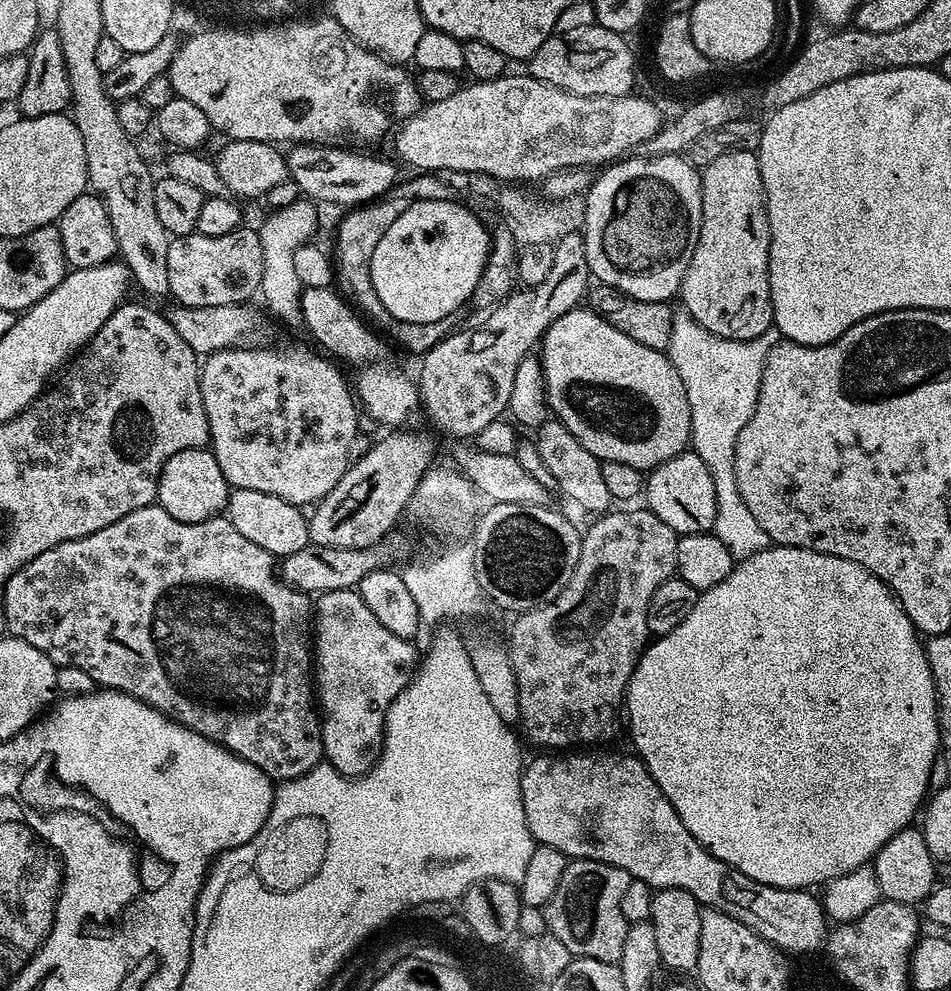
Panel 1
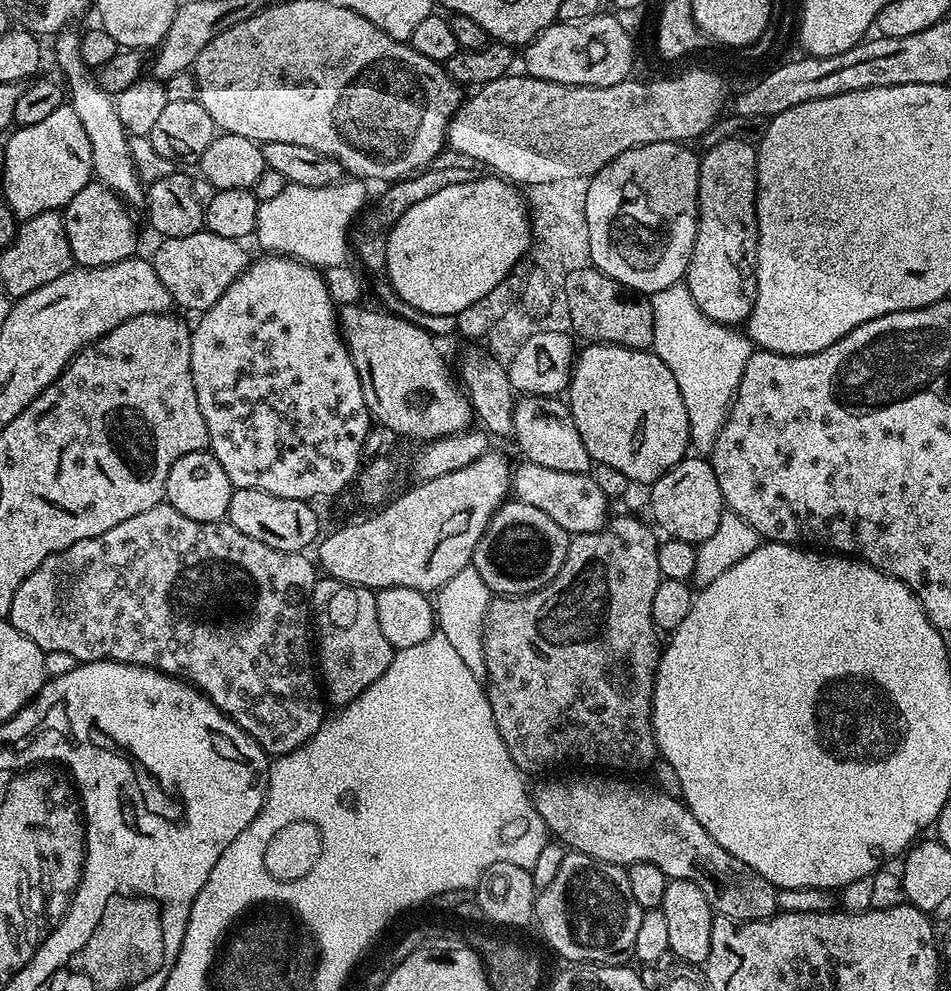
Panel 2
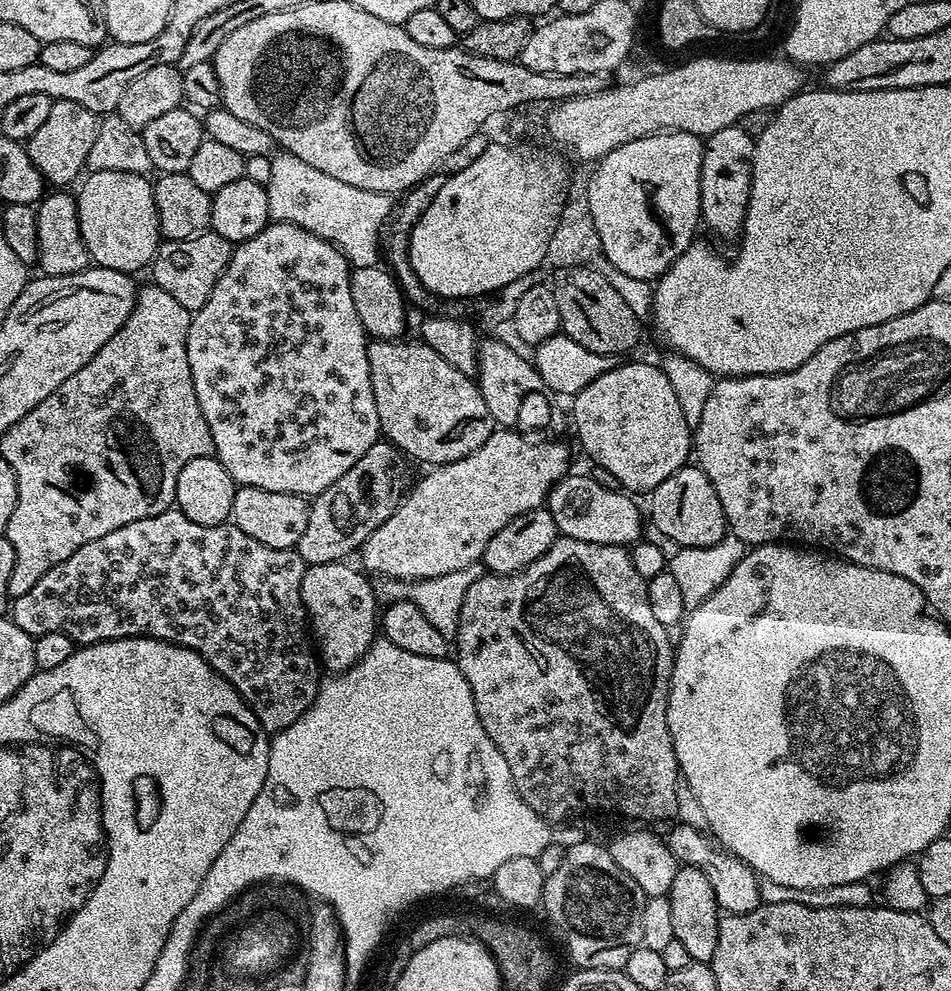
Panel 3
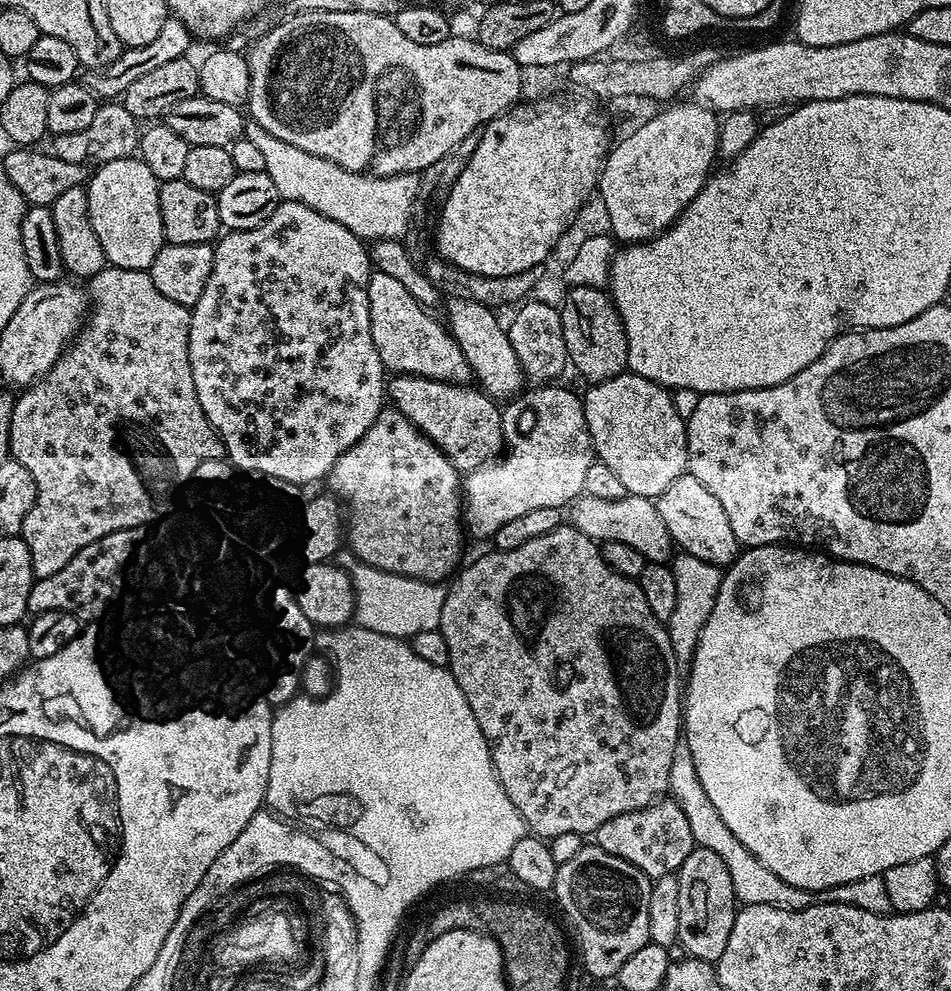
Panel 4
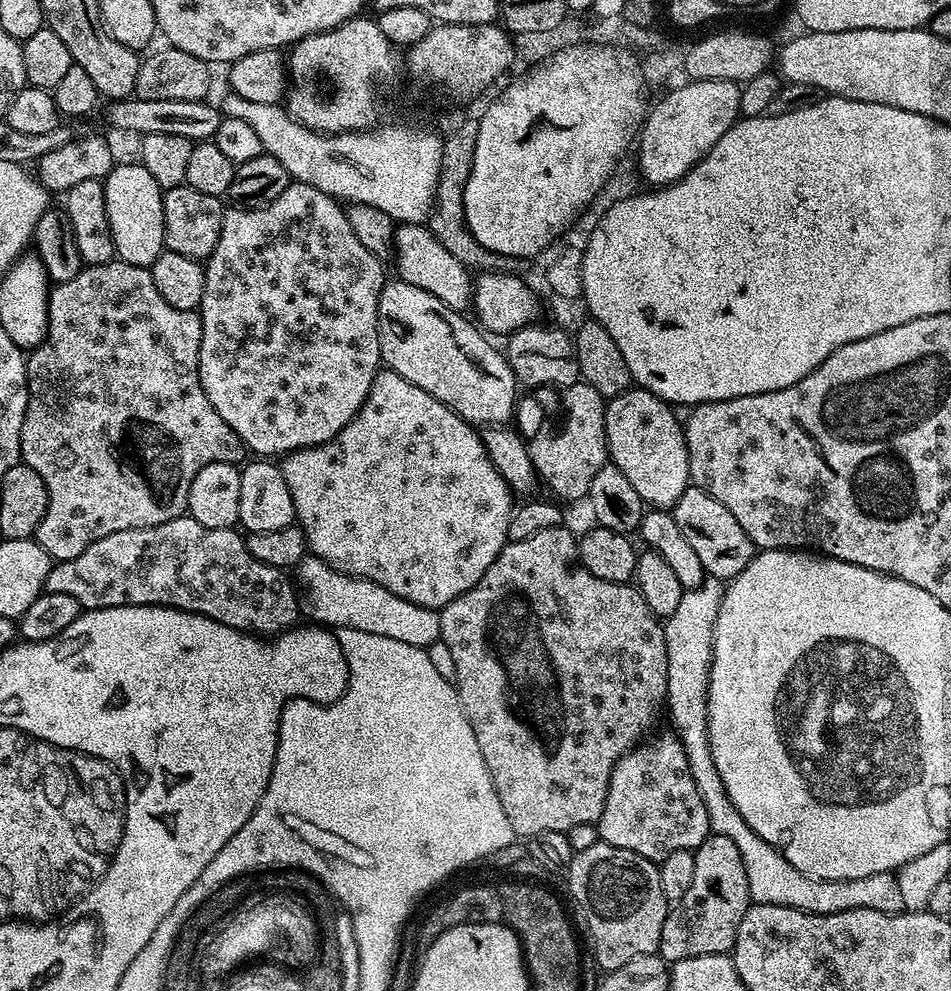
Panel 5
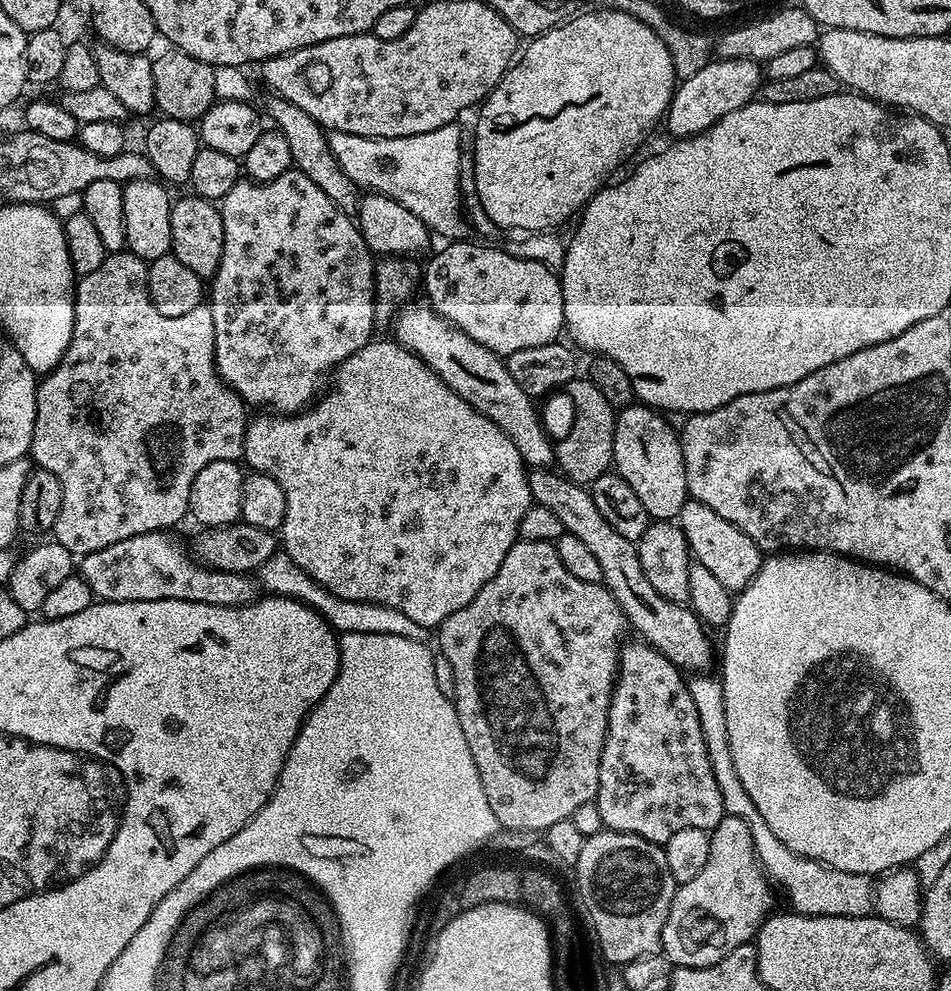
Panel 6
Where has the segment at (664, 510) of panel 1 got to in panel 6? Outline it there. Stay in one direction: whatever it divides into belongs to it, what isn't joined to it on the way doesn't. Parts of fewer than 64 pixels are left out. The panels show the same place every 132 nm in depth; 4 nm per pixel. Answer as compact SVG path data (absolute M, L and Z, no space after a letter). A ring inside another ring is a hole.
M689 498L679 514L678 523L686 534L695 563L706 566L706 570L710 570L710 574L714 574L714 578L718 578L729 592L739 593L758 574L762 563L760 547L746 533L738 530L738 526L714 514L710 506L702 506L702 502Z

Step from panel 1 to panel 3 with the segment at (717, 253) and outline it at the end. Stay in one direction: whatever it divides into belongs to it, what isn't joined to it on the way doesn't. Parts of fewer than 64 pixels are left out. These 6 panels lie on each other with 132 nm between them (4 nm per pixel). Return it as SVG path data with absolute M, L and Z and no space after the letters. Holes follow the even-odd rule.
M739 126L723 128L704 140L700 175L700 218L705 229L708 227L714 235L721 236L724 240L735 241L743 233L750 202L752 159L755 153L755 139Z

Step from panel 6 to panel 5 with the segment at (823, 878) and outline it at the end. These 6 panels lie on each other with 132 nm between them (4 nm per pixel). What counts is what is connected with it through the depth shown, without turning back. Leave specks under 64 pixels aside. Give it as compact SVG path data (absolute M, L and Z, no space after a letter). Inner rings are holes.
M705 575L697 588L684 589L682 602L678 602L678 610L674 610L674 614L663 621L668 663L666 716L672 719L671 731L680 741L694 786L698 794L702 794L702 802L706 804L709 829L715 835L730 838L730 842L738 846L742 866L746 866L746 882L751 903L786 906L810 914L838 914L842 910L873 908L882 914L897 916L905 911L905 906L896 872L870 874L866 878L849 880L810 878L800 870L794 870L794 866L790 866L790 862L782 858L778 849L762 842L762 838L758 838L758 834L754 834L754 830L746 826L734 802L730 802L730 794L726 794L726 786L722 786L722 778L718 774L718 768L714 766L708 738L708 682L712 669L714 626L718 622L718 610L722 606L724 590L725 585L721 581Z

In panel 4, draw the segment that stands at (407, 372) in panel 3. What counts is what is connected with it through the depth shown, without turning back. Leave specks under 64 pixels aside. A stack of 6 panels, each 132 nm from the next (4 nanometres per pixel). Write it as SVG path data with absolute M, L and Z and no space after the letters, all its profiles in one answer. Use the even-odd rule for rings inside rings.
M396 374L387 385L386 396L391 407L397 408L424 437L433 440L461 474L489 464L505 451L504 432L500 429L504 420L496 405L499 403L479 387Z

